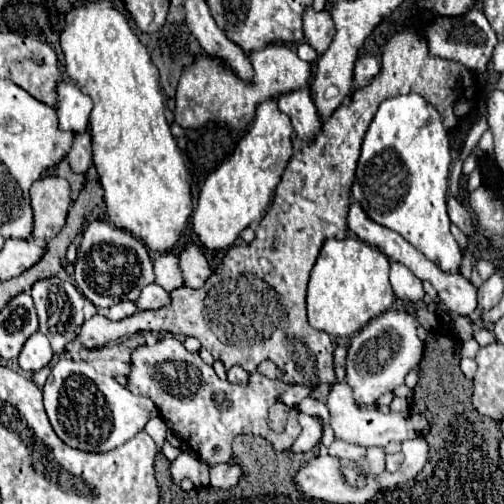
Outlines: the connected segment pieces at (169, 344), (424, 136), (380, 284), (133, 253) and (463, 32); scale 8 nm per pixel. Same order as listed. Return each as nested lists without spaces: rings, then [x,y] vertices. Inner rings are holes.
[[[163,338],[153,346],[139,346],[133,352],[131,362],[133,368],[127,388],[133,394],[149,396],[161,408],[163,418],[169,418],[175,424],[175,430],[181,434],[183,442],[203,460],[207,460],[209,466],[231,460],[231,444],[237,434],[263,436],[275,450],[285,450],[301,432],[297,406],[289,408],[289,420],[283,432],[277,434],[267,424],[267,410],[279,402],[279,396],[287,390],[285,382],[269,380],[259,372],[253,372],[245,386],[221,380],[213,366],[205,364],[197,352],[185,350],[177,338]],[[215,448],[219,448],[219,452],[215,452]]]
[[[419,94],[393,96],[379,106],[363,138],[351,198],[361,204],[373,222],[399,234],[409,234],[409,244],[421,250],[441,270],[457,272],[461,250],[449,230],[451,222],[445,204],[449,166],[449,136],[439,112]]]
[[[357,238],[327,240],[313,266],[307,290],[309,324],[335,338],[349,338],[371,318],[391,308],[395,300],[389,284],[389,260],[379,250]]]
[[[95,220],[85,228],[77,250],[75,282],[95,306],[111,308],[121,300],[137,300],[141,290],[153,280],[153,264],[141,240],[101,220]]]
[[[471,8],[467,14],[463,14],[459,18],[435,18],[431,24],[427,24],[423,28],[423,34],[425,34],[427,42],[429,42],[429,54],[431,56],[461,62],[467,68],[477,70],[477,72],[487,70],[487,66],[491,62],[493,48],[497,44],[497,34],[489,26],[485,14],[479,8]]]

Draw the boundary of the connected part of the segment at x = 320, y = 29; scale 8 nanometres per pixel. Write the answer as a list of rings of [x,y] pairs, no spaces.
[[[307,8],[303,14],[303,32],[305,32],[305,42],[309,42],[317,56],[323,56],[327,46],[333,42],[335,36],[335,26],[331,20],[329,12],[313,12],[313,8]]]

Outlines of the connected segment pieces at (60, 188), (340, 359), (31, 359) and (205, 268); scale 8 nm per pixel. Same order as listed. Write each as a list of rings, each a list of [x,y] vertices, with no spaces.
[[[45,176],[31,186],[31,206],[35,210],[35,234],[33,238],[55,236],[71,206],[71,186],[65,178]]]
[[[339,344],[335,348],[335,376],[337,376],[337,380],[345,380],[345,358],[347,358],[347,348]]]
[[[35,332],[33,336],[27,338],[21,354],[19,354],[19,366],[23,370],[41,370],[47,366],[53,358],[53,350],[49,344],[49,338],[43,332]]]
[[[189,244],[181,254],[179,254],[179,264],[183,270],[183,278],[187,282],[189,288],[199,290],[203,288],[203,284],[207,282],[207,278],[211,276],[211,268],[205,260],[205,256],[201,254],[197,244]]]

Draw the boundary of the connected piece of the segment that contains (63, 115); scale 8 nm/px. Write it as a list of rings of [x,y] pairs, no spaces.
[[[59,80],[57,82],[57,118],[59,118],[59,128],[71,130],[71,132],[83,132],[89,122],[89,114],[93,108],[93,102],[87,94],[79,90],[77,84]]]

